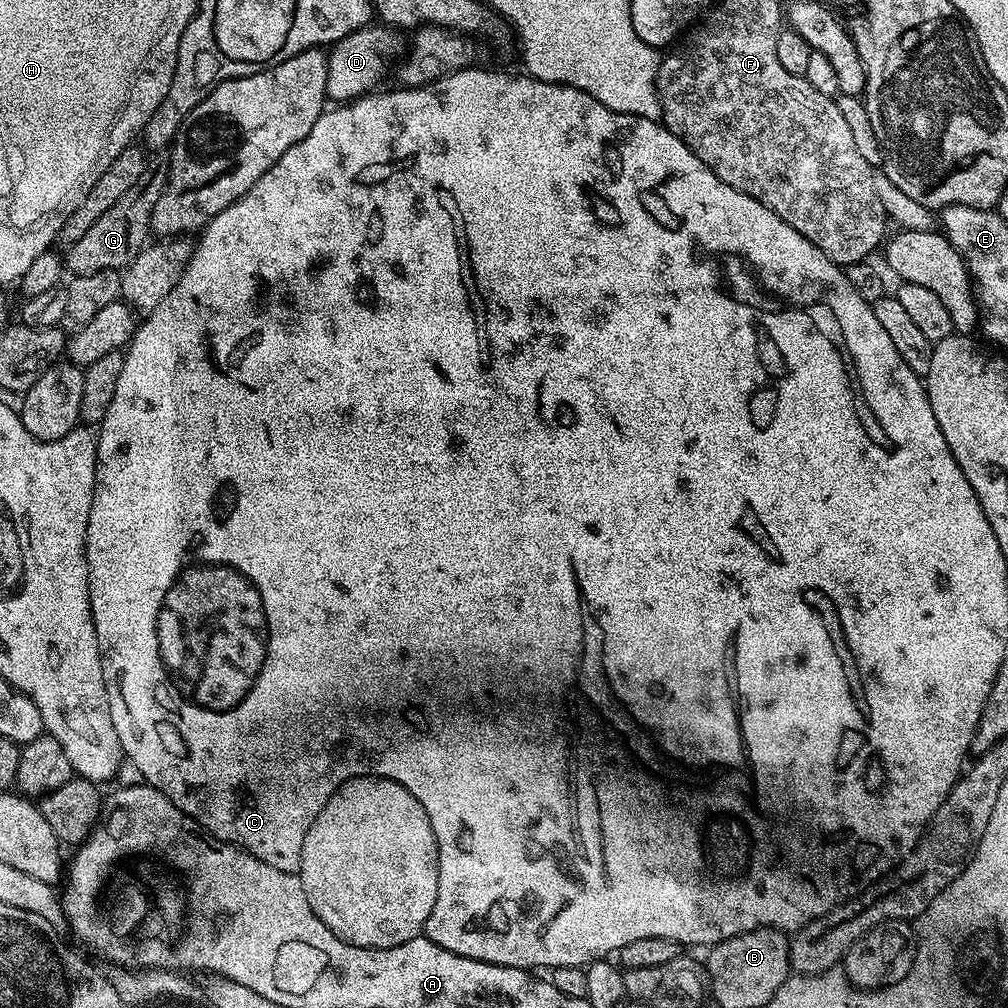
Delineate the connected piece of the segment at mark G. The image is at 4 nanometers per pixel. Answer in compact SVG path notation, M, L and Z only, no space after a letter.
M153 151L147 157L142 178L138 178L138 182L134 182L134 186L130 186L130 190L126 190L126 194L122 194L122 198L118 198L118 202L114 202L114 206L110 206L110 210L106 210L106 214L102 214L102 218L98 218L94 226L90 226L90 230L86 230L86 234L82 234L78 242L67 245L67 271L72 276L85 276L111 268L117 270L127 268L128 263L137 256L140 249L149 243L154 206L158 206L158 198L167 181L168 152Z

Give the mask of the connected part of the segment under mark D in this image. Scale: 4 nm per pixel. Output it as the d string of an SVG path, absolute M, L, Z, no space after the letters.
M365 26L351 32L346 38L336 41L328 52L328 77L326 78L327 99L332 102L347 102L357 96L367 96L377 87L384 76L384 71L393 63L392 55L399 53L400 40L391 27Z

